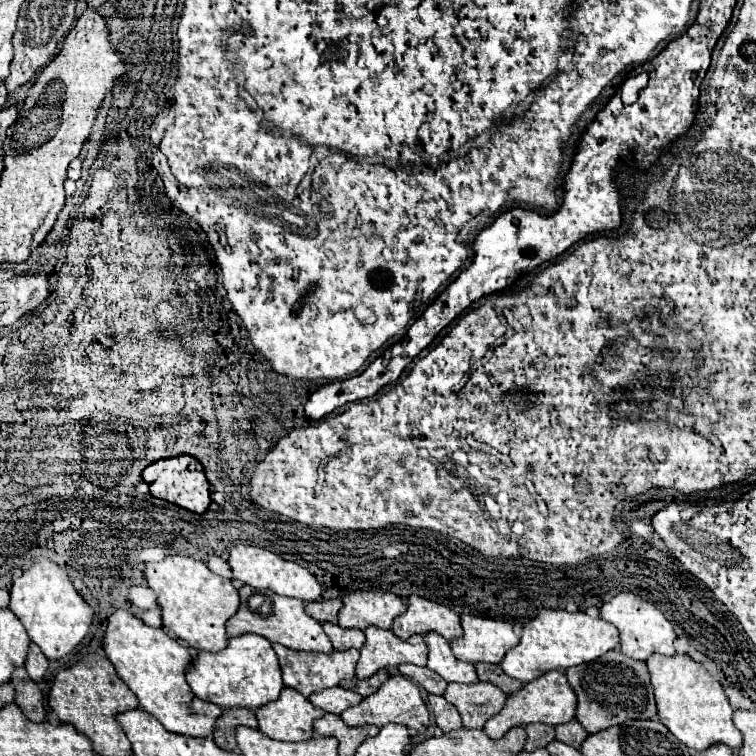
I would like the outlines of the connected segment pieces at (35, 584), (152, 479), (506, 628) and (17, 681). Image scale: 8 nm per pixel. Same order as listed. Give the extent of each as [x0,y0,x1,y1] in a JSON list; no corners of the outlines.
[[10,560,94,660],[142,456,210,514],[452,616,520,664],[12,668,46,722]]

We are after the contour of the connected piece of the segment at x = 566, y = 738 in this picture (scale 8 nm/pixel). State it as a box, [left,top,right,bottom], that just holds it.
[556,720,590,748]

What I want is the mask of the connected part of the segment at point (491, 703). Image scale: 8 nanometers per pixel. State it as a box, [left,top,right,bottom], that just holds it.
[444,682,508,730]

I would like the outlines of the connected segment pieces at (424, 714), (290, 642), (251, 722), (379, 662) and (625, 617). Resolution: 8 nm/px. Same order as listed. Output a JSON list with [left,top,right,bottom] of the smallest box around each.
[[340,676,430,732],[226,586,332,654],[214,708,258,752],[356,626,428,678],[600,592,676,662]]

